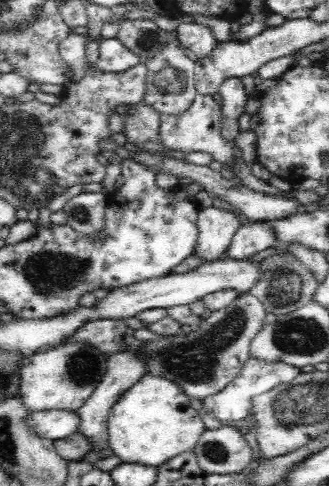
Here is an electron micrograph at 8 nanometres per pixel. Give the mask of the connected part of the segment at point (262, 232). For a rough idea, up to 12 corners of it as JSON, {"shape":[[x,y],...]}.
{"shape":[[250,222],[234,234],[228,258],[249,259],[276,245],[270,222]]}

